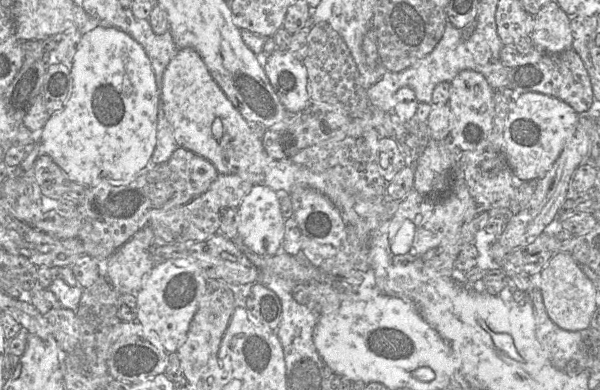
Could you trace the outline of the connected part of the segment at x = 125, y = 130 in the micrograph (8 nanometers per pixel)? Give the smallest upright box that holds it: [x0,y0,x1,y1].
[39,26,159,187]

